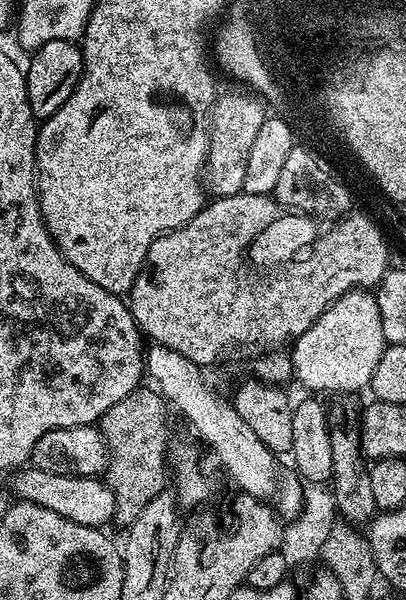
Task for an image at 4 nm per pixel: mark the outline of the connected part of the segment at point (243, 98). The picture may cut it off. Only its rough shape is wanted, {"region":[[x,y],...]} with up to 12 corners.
{"region":[[255,93],[212,106],[206,186],[243,191],[250,148],[266,117]]}

